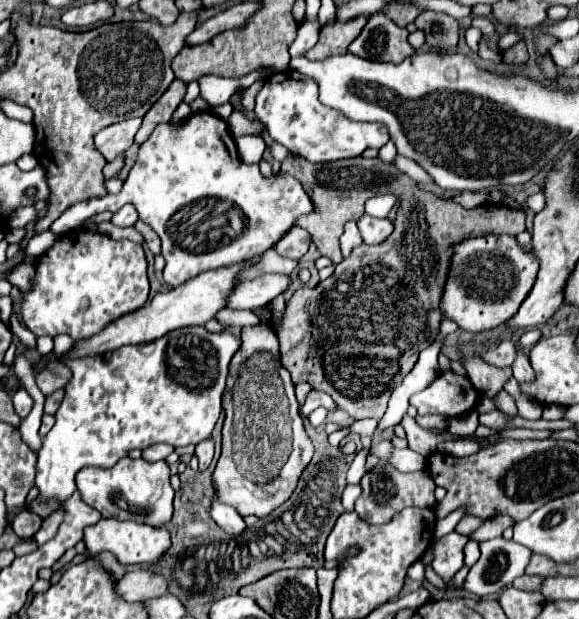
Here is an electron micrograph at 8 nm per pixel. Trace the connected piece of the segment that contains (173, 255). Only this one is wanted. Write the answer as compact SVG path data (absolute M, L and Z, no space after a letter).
M210 111L194 113L184 123L160 123L150 139L140 146L136 163L118 195L108 194L92 201L76 203L66 209L50 225L50 229L58 235L68 235L70 231L78 231L92 215L102 211L116 213L126 203L134 205L140 219L148 223L162 239L162 257L166 259L164 281L172 287L180 287L184 281L204 271L230 267L262 255L294 225L296 217L312 211L310 197L294 177L274 175L266 179L262 177L258 165L246 165L236 151L234 137L230 135L226 121Z

